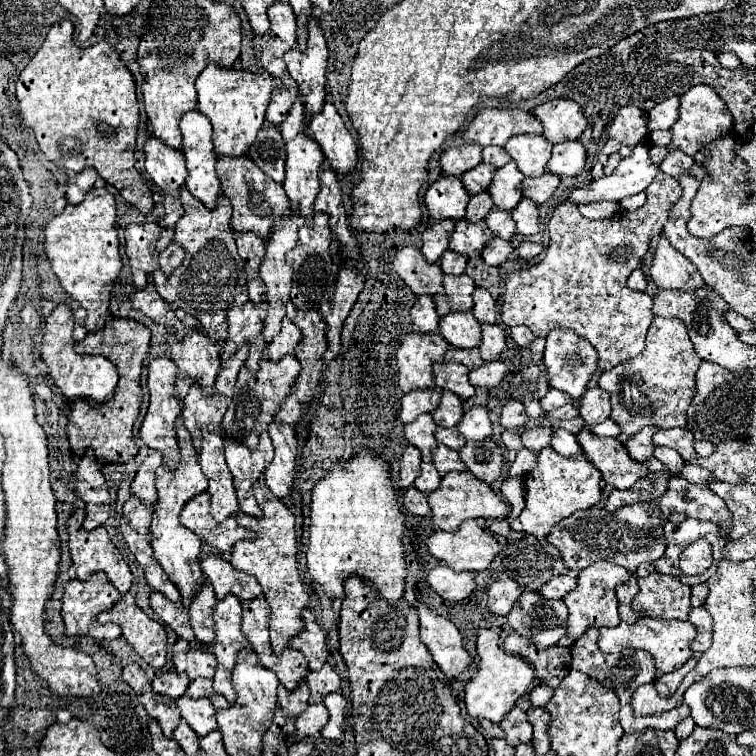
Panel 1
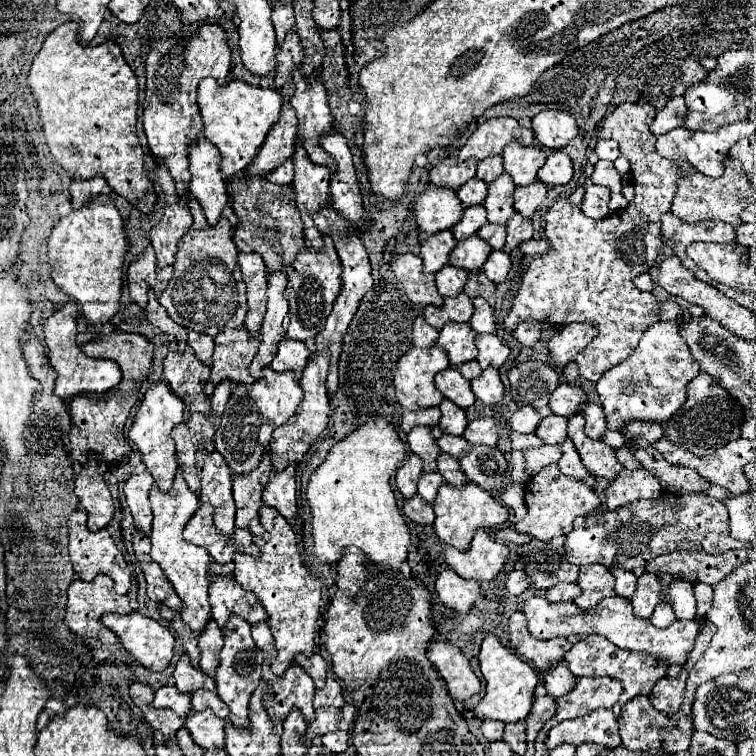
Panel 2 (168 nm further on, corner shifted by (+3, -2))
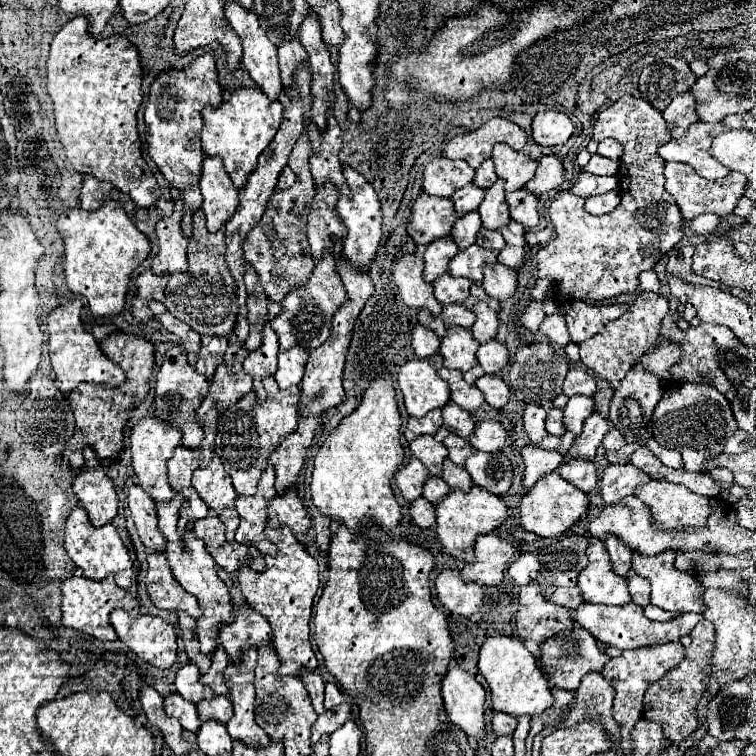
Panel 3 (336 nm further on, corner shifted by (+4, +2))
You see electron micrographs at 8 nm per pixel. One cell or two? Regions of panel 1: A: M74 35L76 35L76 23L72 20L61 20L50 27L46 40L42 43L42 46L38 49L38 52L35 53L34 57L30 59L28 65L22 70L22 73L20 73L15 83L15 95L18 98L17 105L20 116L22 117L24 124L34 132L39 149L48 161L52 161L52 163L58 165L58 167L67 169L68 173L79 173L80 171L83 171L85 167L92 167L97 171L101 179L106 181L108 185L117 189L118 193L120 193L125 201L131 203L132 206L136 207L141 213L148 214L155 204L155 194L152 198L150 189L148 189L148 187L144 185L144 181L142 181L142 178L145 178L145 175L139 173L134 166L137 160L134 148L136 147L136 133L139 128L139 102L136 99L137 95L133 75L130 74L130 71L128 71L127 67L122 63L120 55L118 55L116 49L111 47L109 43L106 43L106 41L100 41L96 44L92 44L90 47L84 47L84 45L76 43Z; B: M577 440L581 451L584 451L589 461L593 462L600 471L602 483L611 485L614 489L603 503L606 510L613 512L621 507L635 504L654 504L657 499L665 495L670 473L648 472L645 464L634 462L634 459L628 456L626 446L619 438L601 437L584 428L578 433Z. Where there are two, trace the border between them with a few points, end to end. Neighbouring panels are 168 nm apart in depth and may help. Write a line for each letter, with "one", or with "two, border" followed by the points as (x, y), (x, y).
A: one
B: two, border (648, 472), (632, 486), (614, 489)

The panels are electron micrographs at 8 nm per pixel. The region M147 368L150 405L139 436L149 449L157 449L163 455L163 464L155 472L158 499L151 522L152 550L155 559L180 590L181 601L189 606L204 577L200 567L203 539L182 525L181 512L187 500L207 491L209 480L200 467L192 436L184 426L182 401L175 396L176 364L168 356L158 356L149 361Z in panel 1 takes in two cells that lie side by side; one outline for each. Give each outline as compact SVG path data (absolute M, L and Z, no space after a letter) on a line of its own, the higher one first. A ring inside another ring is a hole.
M158 356L149 361L147 386L150 405L145 413L139 436L149 449L157 449L163 455L163 465L175 468L180 462L179 443L175 431L175 420L181 415L182 401L175 396L175 380L178 374L176 364L168 356Z
M178 415L175 420L175 431L181 455L180 462L175 468L169 468L162 464L155 472L158 499L151 522L152 550L155 559L180 590L181 601L185 606L189 606L190 600L193 599L204 577L200 567L203 539L182 525L181 512L187 500L202 491L207 491L209 480L200 467L199 453L195 448L192 436L184 426L182 415Z

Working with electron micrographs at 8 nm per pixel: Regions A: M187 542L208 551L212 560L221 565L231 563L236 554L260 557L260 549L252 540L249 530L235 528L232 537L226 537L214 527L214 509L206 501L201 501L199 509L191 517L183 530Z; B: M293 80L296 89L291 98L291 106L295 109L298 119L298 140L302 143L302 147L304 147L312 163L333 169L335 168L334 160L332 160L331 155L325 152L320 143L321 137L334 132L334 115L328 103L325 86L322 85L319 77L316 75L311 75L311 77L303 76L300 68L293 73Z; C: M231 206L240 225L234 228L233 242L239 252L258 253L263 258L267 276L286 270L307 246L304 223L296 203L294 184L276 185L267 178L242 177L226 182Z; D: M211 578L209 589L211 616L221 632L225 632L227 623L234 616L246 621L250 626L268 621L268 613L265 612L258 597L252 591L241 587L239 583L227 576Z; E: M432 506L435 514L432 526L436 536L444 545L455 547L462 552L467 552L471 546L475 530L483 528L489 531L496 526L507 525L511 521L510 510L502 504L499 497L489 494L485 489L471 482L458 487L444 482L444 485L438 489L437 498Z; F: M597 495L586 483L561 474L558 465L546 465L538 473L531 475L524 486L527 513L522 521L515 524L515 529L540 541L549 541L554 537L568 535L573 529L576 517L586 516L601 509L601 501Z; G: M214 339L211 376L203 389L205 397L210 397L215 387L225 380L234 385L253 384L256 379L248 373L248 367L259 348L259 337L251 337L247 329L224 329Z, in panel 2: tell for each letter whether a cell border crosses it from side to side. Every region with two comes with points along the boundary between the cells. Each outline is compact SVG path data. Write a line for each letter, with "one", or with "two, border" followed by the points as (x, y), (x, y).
A: one
B: one
C: one
D: one
E: one
F: one
G: one

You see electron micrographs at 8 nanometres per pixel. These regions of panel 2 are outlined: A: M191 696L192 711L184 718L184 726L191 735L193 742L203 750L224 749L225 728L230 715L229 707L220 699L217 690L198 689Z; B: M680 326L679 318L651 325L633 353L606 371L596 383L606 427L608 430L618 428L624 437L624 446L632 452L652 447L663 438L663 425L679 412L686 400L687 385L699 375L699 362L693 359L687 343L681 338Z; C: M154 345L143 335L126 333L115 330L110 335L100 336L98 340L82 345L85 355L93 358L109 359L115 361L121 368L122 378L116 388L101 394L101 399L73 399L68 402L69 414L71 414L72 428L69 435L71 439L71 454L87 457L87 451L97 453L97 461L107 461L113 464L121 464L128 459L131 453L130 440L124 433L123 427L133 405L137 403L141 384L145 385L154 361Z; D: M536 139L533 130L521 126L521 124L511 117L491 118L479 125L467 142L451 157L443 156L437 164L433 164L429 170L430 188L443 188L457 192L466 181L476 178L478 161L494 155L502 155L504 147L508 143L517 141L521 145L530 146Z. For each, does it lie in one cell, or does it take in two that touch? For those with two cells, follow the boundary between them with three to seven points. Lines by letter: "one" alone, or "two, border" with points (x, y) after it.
A: two, border (192, 710), (201, 711), (204, 708), (208, 708), (220, 718), (227, 720)
B: two, border (662, 425), (656, 420), (636, 418), (627, 421), (618, 428)
C: one
D: two, border (455, 154), (459, 160), (474, 158), (477, 161)

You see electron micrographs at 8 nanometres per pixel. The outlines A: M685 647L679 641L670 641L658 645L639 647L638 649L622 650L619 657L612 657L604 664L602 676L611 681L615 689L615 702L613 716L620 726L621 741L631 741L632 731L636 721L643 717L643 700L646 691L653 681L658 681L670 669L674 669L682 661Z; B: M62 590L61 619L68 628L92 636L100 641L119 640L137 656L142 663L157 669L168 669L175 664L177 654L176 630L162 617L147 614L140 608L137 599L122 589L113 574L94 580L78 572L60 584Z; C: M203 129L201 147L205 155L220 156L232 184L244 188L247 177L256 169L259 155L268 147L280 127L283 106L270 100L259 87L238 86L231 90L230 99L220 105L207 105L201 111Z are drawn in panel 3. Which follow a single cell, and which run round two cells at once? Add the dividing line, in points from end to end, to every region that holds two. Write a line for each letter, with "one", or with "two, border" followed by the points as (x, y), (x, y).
A: one
B: two, border (142, 612), (135, 615), (124, 608), (117, 607), (108, 615), (117, 639)
C: one

